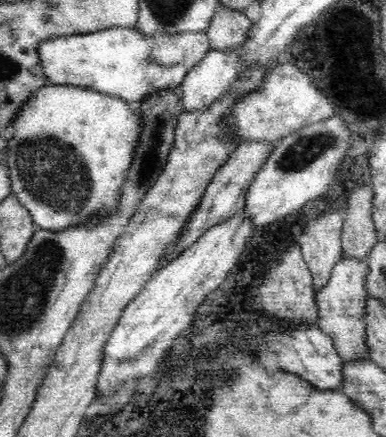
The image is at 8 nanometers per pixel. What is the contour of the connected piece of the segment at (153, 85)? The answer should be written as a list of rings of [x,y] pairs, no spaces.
[[[112,27],[38,43],[38,56],[48,84],[74,86],[125,100],[134,110],[148,95],[178,87],[186,74],[210,51],[204,30],[172,35],[142,35],[137,27]]]

